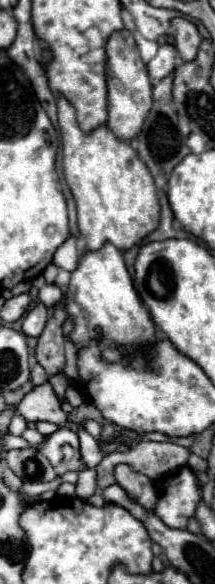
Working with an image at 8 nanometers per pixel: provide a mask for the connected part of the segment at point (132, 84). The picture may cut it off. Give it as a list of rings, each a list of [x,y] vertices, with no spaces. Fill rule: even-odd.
[[[123,28],[109,36],[107,40],[107,88],[109,88],[109,120],[107,126],[119,136],[121,140],[131,140],[141,132],[141,126],[151,110],[153,104],[153,84],[147,72],[147,66],[143,64],[133,34]]]

